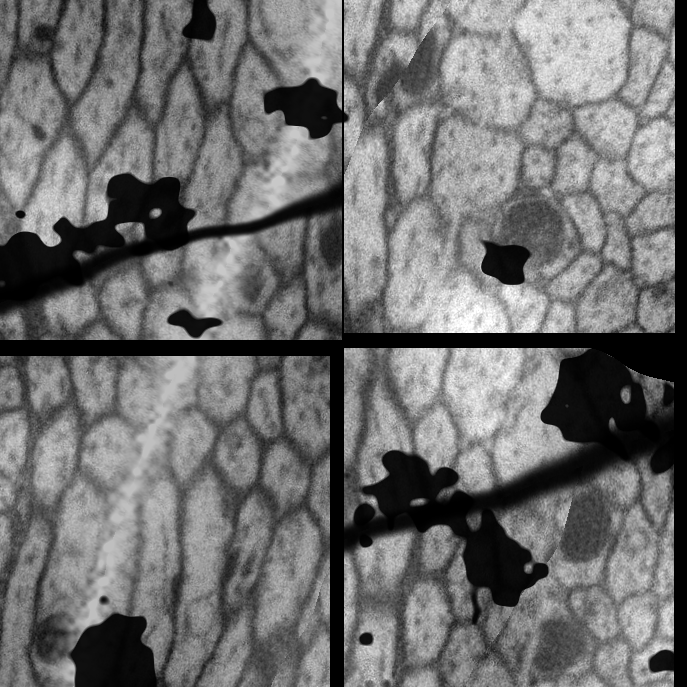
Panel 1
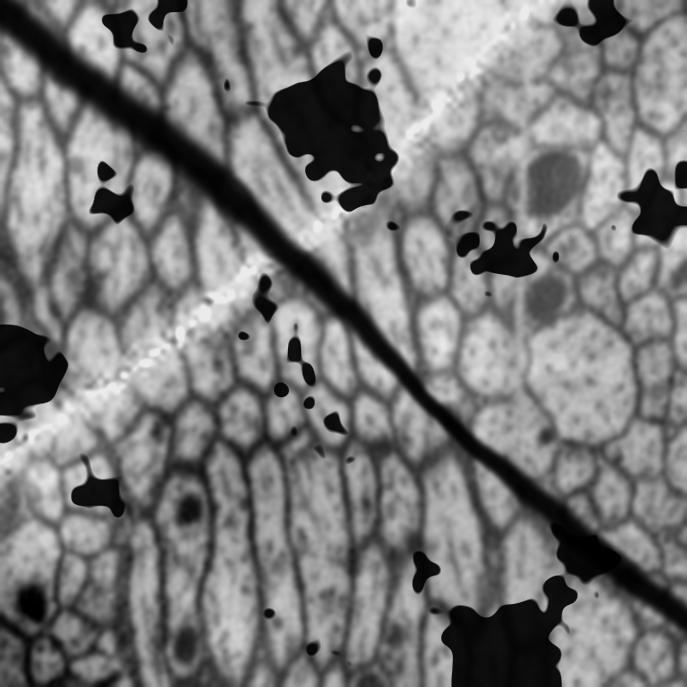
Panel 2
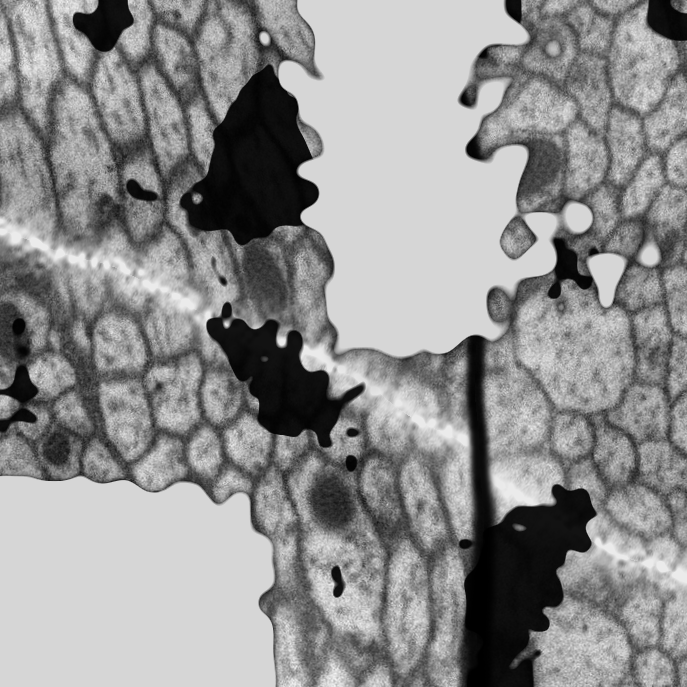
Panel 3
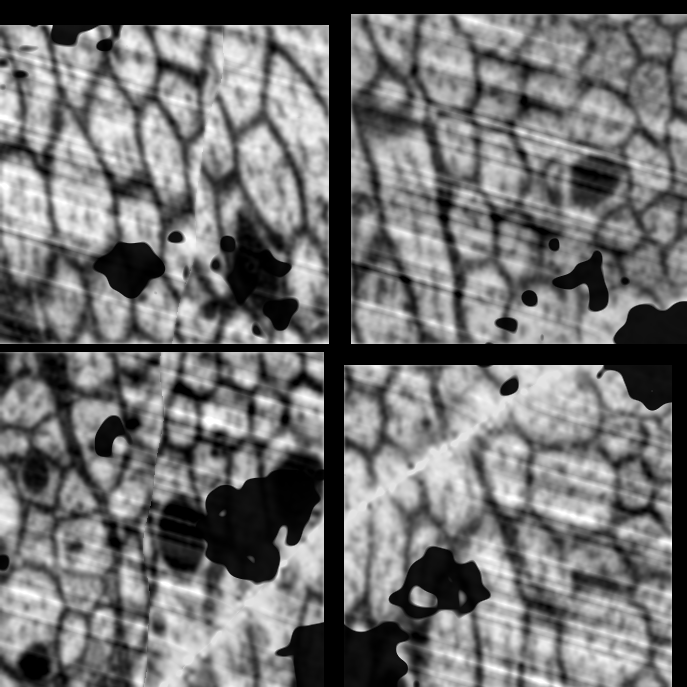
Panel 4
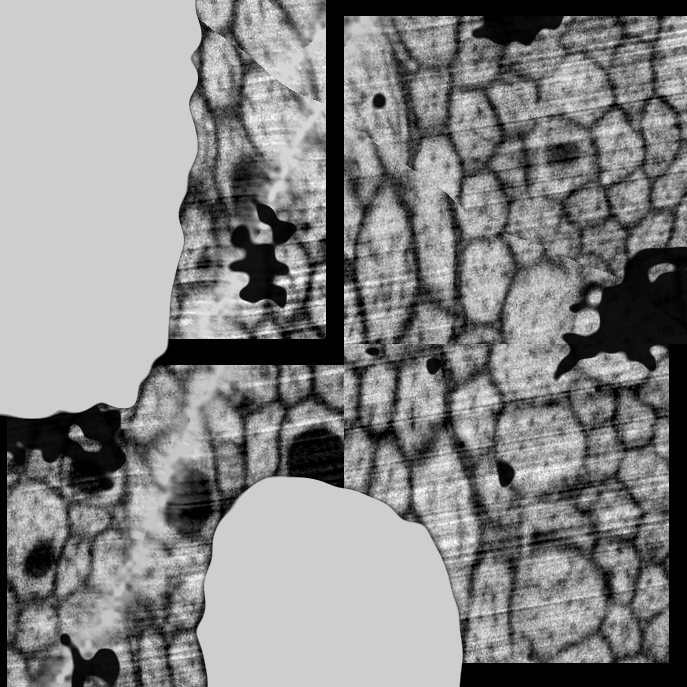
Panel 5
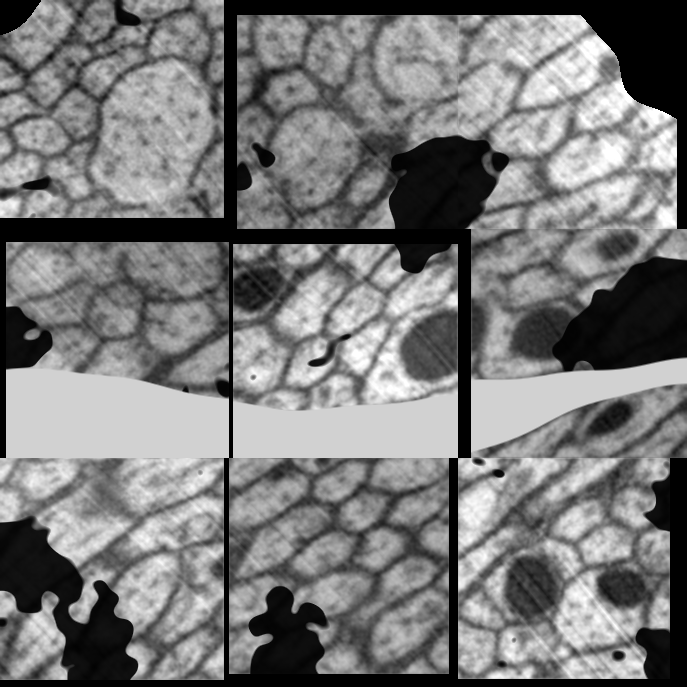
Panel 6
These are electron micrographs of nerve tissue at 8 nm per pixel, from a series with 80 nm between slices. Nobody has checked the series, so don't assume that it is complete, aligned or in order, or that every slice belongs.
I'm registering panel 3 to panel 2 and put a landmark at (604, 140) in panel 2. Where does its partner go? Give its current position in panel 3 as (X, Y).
(581, 126)

